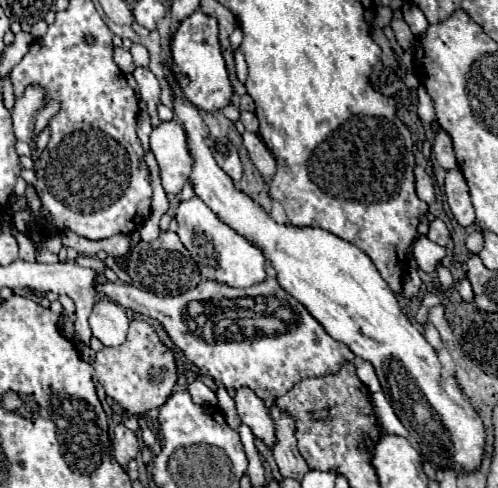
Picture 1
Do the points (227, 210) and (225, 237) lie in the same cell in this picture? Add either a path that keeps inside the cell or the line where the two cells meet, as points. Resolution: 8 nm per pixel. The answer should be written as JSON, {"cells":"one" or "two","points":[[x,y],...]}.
{"cells":"two","points":[[196,195],[229,227],[234,228],[238,234],[245,236],[250,242],[259,246],[267,259]]}

